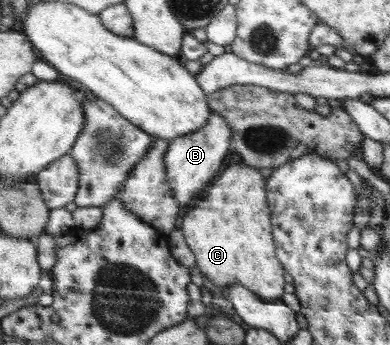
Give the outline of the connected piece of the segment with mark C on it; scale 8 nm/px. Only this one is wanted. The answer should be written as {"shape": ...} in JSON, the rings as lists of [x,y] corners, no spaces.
{"shape":[[[243,161],[229,165],[207,190],[201,192],[195,205],[185,210],[178,226],[195,255],[196,267],[214,285],[225,289],[241,284],[257,296],[270,300],[283,295],[285,271],[275,256],[265,187],[266,179],[258,168]]]}

